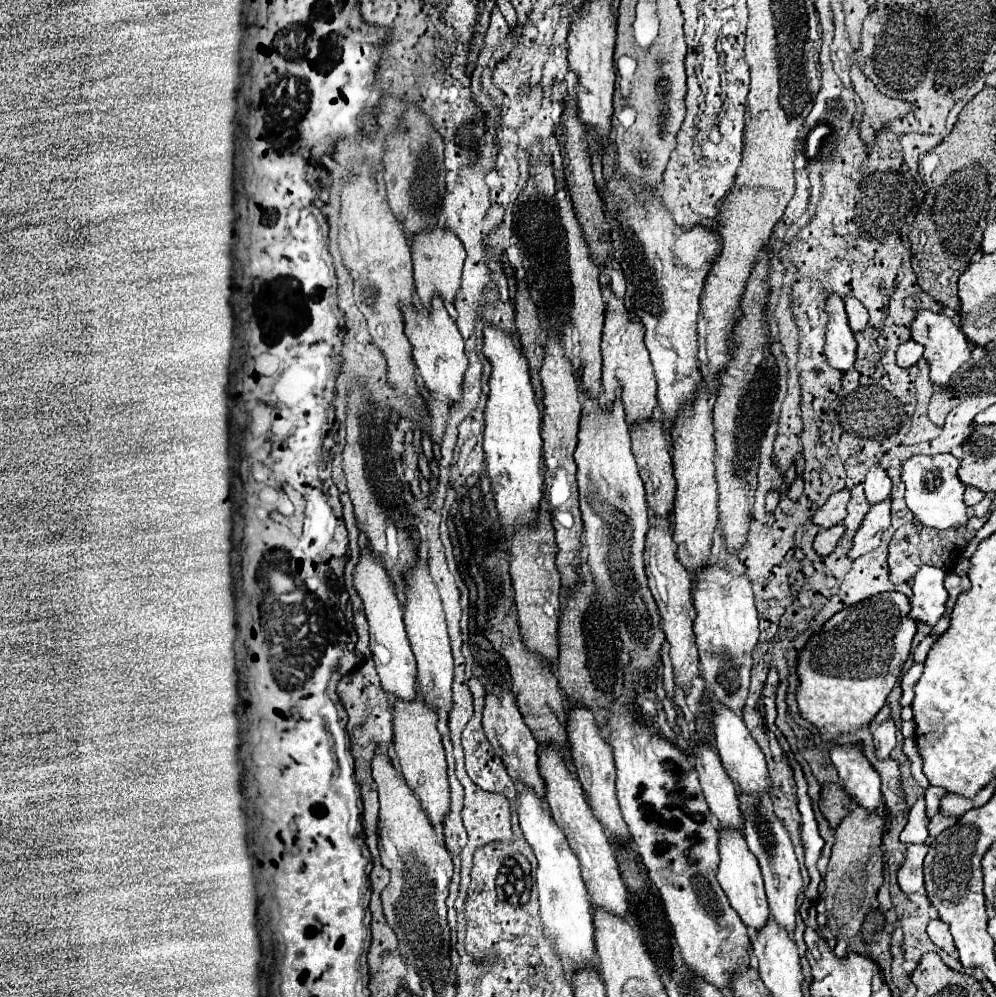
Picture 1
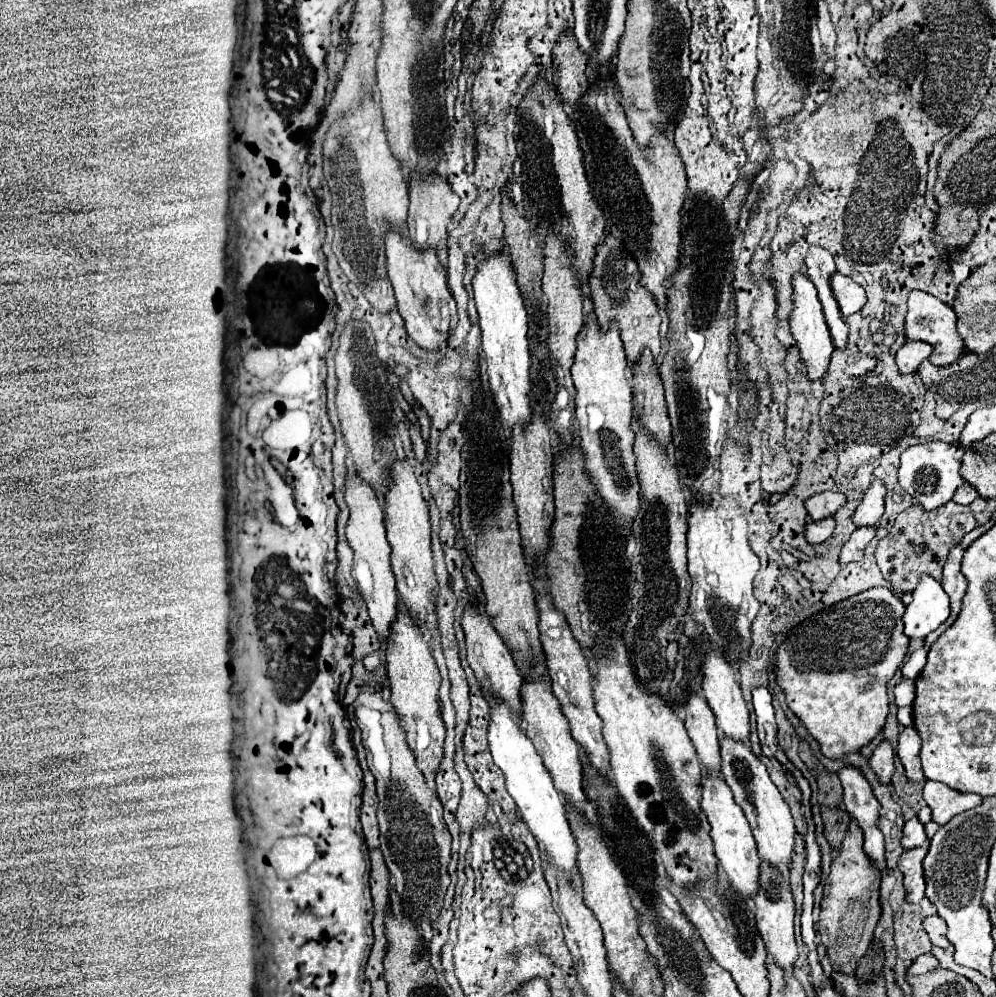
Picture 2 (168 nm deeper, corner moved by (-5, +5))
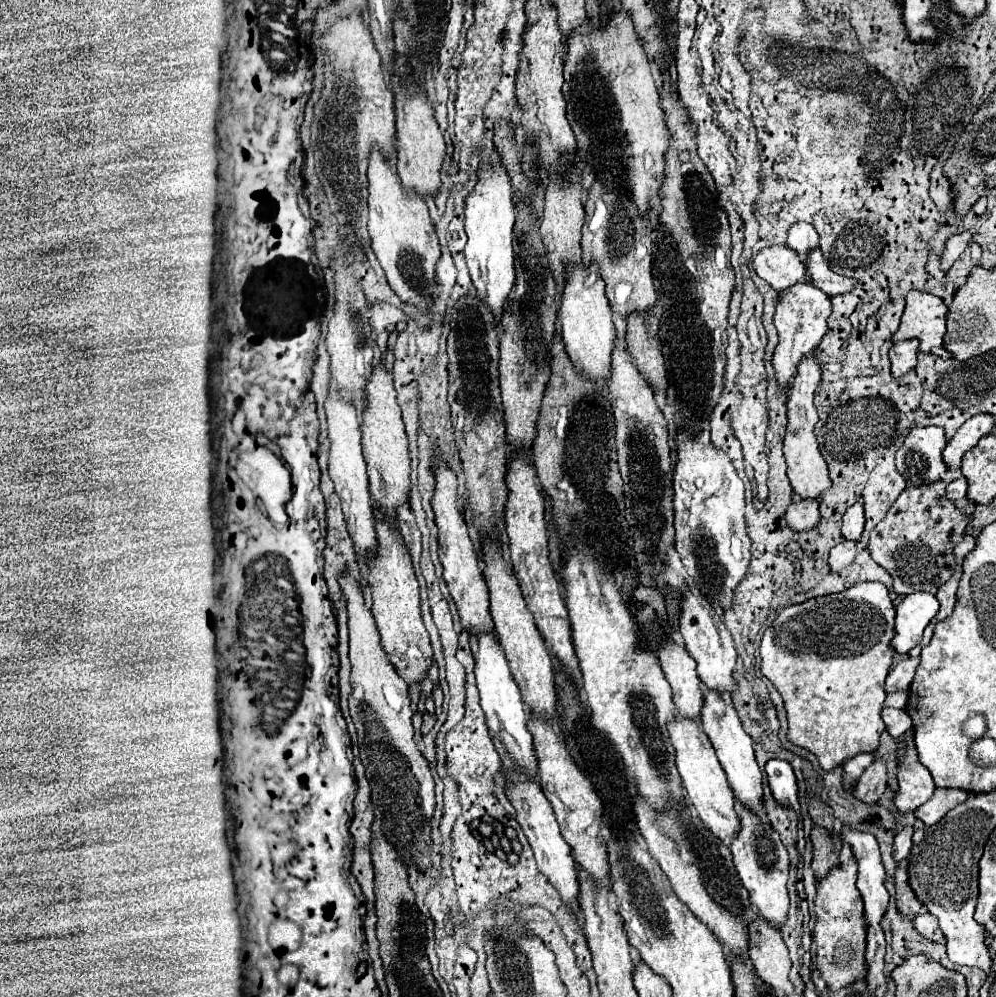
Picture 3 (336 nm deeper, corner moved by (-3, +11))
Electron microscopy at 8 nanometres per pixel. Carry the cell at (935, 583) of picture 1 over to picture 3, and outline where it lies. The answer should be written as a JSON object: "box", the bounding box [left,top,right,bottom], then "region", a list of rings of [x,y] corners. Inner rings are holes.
{"box":[891,593,939,653],"region":[[[911,593],[897,605],[895,617],[895,637],[891,647],[897,653],[909,653],[921,643],[923,629],[937,615],[939,601],[931,593]]]}

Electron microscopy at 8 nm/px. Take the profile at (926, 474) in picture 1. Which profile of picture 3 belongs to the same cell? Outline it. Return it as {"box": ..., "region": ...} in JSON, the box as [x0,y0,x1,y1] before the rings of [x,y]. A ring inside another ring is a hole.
{"box":[897,427,947,485],"region":[[[913,427],[897,451],[897,469],[909,485],[935,483],[947,471],[941,451],[945,431],[941,427]]]}

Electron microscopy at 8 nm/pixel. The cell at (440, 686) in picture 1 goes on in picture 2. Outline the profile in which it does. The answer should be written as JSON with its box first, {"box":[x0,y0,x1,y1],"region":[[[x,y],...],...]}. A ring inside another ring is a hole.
{"box":[385,461,439,629],"region":[[[395,461],[393,465],[393,485],[385,495],[385,509],[387,509],[387,539],[393,547],[391,553],[391,567],[397,579],[399,599],[413,619],[415,627],[421,629],[429,625],[429,615],[435,613],[435,599],[439,583],[435,579],[435,561],[431,555],[431,523],[429,523],[429,509],[421,495],[419,483],[413,475],[413,467],[407,461]]]}

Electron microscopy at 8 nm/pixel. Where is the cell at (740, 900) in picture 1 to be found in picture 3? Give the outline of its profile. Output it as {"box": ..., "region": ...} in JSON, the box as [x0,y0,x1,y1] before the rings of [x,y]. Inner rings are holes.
{"box":[667,713,739,843],"region":[[[677,713],[673,719],[675,721],[673,723],[669,721],[669,725],[667,725],[669,739],[671,739],[671,745],[675,747],[677,771],[683,779],[683,785],[689,793],[689,799],[693,801],[699,817],[713,831],[713,835],[719,837],[723,843],[729,843],[739,831],[739,815],[735,813],[733,791],[729,789],[727,777],[717,761],[715,749],[713,749],[711,741],[705,737],[705,731],[701,729],[701,725],[697,721],[689,721]]]}

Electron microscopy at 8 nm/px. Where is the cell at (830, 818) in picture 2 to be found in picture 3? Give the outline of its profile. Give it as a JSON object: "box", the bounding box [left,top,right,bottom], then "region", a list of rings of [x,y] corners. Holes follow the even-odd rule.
{"box":[811,827,841,879],"region":[[[815,827],[811,831],[813,841],[813,861],[811,869],[815,873],[815,879],[823,879],[833,867],[839,865],[839,851],[841,851],[841,839],[833,833],[829,833],[823,827]]]}

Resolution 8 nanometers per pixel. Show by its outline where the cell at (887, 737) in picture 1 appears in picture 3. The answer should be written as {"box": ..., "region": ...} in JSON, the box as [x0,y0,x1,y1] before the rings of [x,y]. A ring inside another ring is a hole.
{"box":[855,759,887,805],"region":[[[875,759],[865,773],[861,775],[861,779],[855,785],[855,797],[867,805],[875,805],[879,801],[879,797],[885,793],[887,789],[887,769],[885,769],[885,761]]]}

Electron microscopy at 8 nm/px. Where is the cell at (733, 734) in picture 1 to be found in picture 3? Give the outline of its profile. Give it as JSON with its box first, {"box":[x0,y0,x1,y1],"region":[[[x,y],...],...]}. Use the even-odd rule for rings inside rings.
{"box":[679,585,737,699],"region":[[[687,585],[683,589],[681,595],[681,615],[679,615],[679,631],[685,639],[685,647],[689,651],[689,655],[697,661],[697,673],[699,679],[715,691],[721,691],[723,697],[731,699],[731,693],[737,689],[731,673],[737,661],[737,651],[733,647],[733,637],[729,633],[729,629],[725,627],[725,621],[721,617],[721,613],[717,613],[713,609],[713,605],[709,603],[709,599],[701,593],[693,591],[693,585]]]}

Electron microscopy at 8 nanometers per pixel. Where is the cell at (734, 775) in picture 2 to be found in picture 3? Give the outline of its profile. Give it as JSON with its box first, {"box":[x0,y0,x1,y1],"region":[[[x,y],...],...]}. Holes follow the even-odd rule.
{"box":[701,685,765,817],"region":[[[701,685],[703,689],[703,709],[701,709],[701,727],[703,731],[707,733],[709,741],[713,743],[715,751],[717,751],[717,757],[719,757],[719,763],[729,779],[729,785],[731,789],[735,791],[735,797],[737,801],[751,809],[755,815],[763,817],[765,815],[765,805],[763,805],[763,787],[761,787],[761,771],[757,767],[757,761],[755,761],[755,753],[753,753],[753,741],[751,737],[743,731],[741,727],[741,721],[739,721],[739,715],[737,715],[737,709],[733,707],[731,701],[725,701],[721,693],[713,693],[709,691],[705,685]]]}

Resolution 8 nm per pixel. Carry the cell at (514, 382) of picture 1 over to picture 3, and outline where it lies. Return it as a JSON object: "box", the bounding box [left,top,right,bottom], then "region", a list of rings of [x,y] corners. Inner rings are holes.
{"box":[465,159,515,321],"region":[[[501,159],[481,163],[477,171],[477,185],[465,199],[465,231],[467,231],[467,245],[465,245],[465,259],[471,271],[471,279],[475,289],[485,305],[489,305],[499,321],[503,315],[503,305],[515,285],[515,269],[513,269],[513,223],[515,223],[515,207],[513,207],[513,191],[511,179],[507,169],[503,167]]]}

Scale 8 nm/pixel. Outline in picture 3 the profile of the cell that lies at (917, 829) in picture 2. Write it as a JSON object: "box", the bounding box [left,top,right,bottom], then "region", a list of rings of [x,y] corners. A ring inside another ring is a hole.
{"box":[893,827,913,863],"region":[[[905,827],[897,837],[895,837],[895,843],[893,843],[893,859],[899,863],[903,859],[909,857],[911,853],[911,835],[913,835],[913,827]]]}

